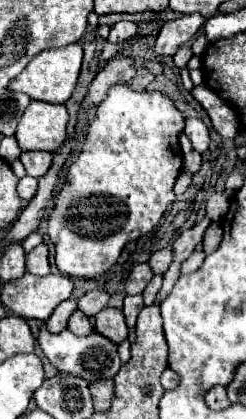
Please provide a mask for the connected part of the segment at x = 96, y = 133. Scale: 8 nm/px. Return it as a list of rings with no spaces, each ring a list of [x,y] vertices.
[[[127,84],[109,88],[107,98],[93,108],[83,146],[69,164],[65,182],[55,194],[51,214],[45,220],[47,236],[55,244],[55,266],[61,274],[89,280],[99,278],[119,260],[127,242],[153,230],[167,206],[175,200],[173,184],[183,166],[183,152],[177,136],[183,130],[183,124],[181,112],[161,92],[137,92]]]

